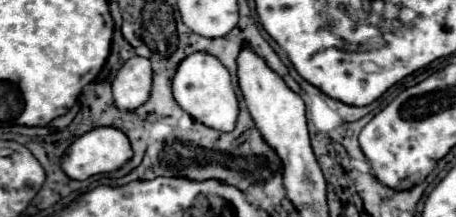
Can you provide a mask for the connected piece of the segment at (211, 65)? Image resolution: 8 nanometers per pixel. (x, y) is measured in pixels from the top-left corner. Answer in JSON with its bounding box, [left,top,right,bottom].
[173,53,239,133]

